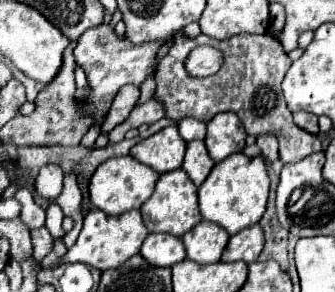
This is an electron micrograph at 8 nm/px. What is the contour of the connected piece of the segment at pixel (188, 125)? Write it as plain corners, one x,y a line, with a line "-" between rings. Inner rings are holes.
182,119
178,121
178,129
184,141
194,141
194,139
204,139
206,135
206,123
198,119

